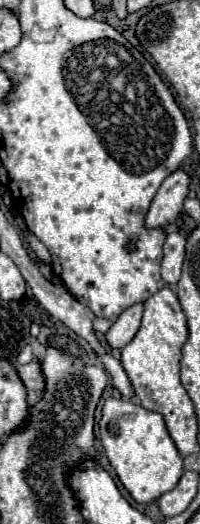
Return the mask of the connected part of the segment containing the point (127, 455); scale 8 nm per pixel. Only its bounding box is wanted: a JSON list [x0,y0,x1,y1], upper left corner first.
[99,399,184,505]

